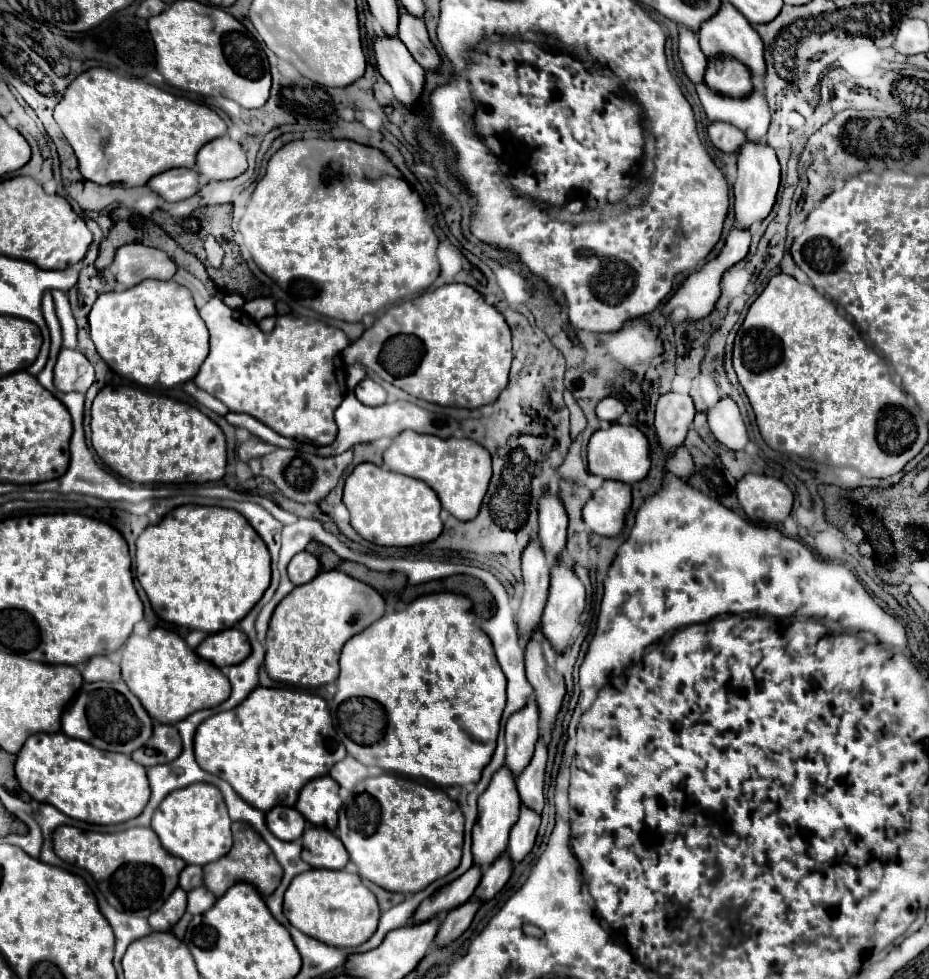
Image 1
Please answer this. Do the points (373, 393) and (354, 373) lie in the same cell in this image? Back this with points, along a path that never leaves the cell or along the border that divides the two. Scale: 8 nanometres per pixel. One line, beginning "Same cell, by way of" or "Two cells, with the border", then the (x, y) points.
Two cells, with the border (353, 389), (362, 380), (364, 380), (364, 378), (366, 378), (369, 375)

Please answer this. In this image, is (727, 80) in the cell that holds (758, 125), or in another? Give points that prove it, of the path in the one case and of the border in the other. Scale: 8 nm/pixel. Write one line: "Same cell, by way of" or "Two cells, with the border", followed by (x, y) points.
Two cells, with the border (704, 81), (705, 87), (714, 91), (717, 95), (722, 95), (729, 99), (747, 99), (748, 96), (752, 95), (753, 89), (755, 89)

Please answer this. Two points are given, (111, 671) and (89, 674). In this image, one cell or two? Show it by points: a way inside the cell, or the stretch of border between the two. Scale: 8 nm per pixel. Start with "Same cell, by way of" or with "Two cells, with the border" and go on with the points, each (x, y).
Same cell, by way of (100, 674)

